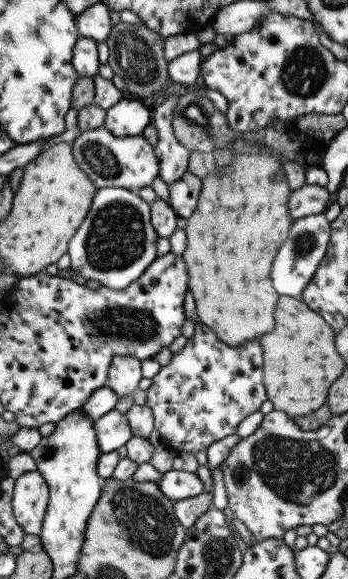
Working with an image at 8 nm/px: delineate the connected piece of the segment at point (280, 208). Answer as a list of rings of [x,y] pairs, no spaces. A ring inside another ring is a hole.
[[[265,151],[238,153],[226,168],[220,172],[213,170],[204,176],[195,212],[186,218],[186,249],[181,258],[187,263],[188,287],[194,296],[196,316],[200,323],[216,334],[216,338],[232,348],[264,336],[274,326],[272,310],[278,294],[270,284],[268,272],[270,262],[282,240],[287,238],[293,220],[286,212],[286,198],[291,190],[288,190],[282,160],[278,155]]]

